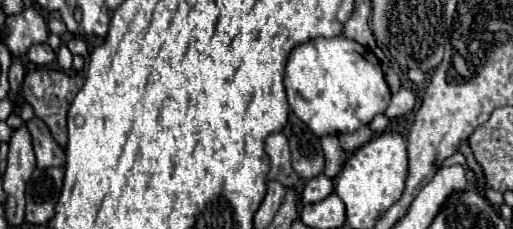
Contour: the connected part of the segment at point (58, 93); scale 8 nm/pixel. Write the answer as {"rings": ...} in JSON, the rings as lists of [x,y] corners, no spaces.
{"rings":[[[35,69],[25,75],[25,83],[21,89],[21,97],[33,107],[35,117],[47,123],[51,129],[53,139],[65,147],[67,145],[67,111],[77,95],[77,91],[83,87],[83,77],[79,73],[65,73],[65,71],[51,71],[51,69]]]}

